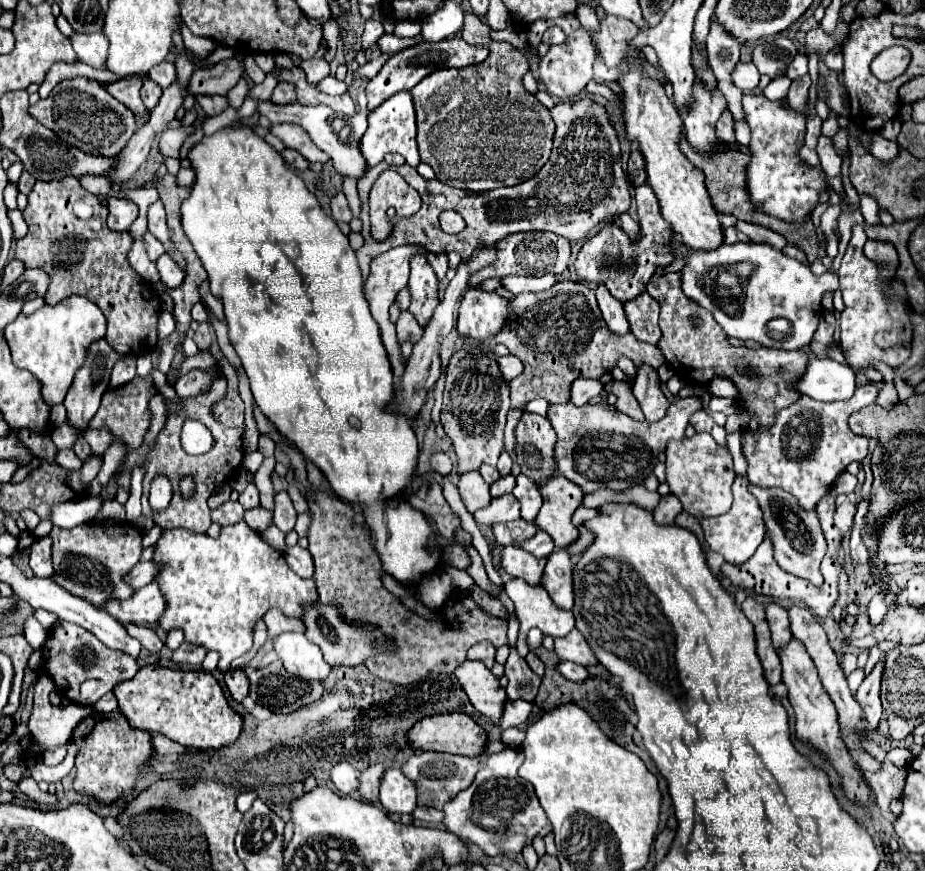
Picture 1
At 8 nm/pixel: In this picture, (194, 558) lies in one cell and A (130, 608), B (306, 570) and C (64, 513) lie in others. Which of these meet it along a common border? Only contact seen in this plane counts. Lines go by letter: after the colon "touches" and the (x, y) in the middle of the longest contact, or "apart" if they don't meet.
A: touches (163, 598)
B: touches (294, 571)
C: apart

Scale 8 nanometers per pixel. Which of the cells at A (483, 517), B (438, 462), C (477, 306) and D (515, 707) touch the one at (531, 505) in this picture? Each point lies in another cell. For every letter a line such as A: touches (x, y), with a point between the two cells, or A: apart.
A: touches (519, 503)
B: apart
C: apart
D: apart

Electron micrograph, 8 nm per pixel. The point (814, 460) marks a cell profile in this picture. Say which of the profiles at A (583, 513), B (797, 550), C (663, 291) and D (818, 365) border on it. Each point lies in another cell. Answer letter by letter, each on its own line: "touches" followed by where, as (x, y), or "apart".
A: apart
B: touches (784, 491)
C: touches (779, 411)
D: touches (832, 401)

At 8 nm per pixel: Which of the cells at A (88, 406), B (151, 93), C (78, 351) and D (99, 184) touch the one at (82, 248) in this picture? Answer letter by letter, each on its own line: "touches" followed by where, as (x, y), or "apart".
A: touches (112, 348)
B: apart
C: touches (90, 301)
D: touches (88, 191)

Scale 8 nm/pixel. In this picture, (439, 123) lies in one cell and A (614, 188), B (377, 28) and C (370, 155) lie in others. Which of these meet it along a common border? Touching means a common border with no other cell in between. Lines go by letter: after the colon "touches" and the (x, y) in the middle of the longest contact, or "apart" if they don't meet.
A: touches (509, 185)
B: apart
C: touches (416, 125)

